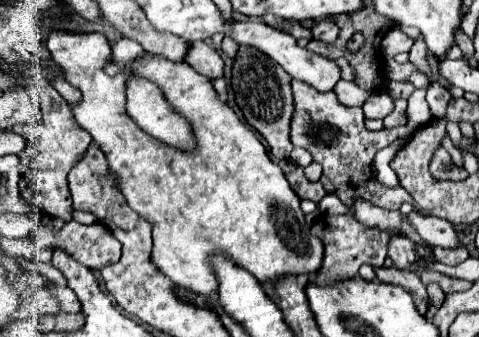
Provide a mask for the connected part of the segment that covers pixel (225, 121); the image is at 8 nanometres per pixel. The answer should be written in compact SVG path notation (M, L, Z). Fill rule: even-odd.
M52 30L46 38L46 46L52 54L52 60L62 68L62 74L70 86L80 90L82 100L72 106L72 114L86 132L90 132L92 140L100 146L108 162L108 174L116 180L118 190L124 194L126 204L152 226L152 254L150 262L156 270L160 270L166 278L170 278L178 288L184 288L194 294L212 296L216 292L216 278L212 276L208 256L216 250L228 252L232 260L254 274L260 282L276 280L282 274L302 274L316 272L322 260L322 240L312 236L306 222L304 212L300 210L300 198L290 188L284 178L280 166L276 166L262 146L260 138L254 130L240 122L236 112L218 98L210 80L196 74L186 62L172 62L164 56L138 56L132 62L124 64L124 68L110 76L106 74L106 66L110 62L112 46L104 34L96 32L66 32ZM132 76L144 76L154 82L168 104L188 120L194 132L194 148L180 150L160 142L158 138L146 134L138 128L138 124L126 112L126 84Z

